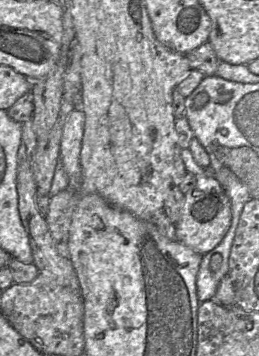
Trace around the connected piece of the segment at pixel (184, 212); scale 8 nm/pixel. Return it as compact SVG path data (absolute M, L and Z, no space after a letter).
M188 148L180 149L178 156L182 159L187 172L195 176L196 183L193 189L184 194L180 218L175 224L176 240L204 255L221 242L230 227L230 199L214 176L195 162Z

